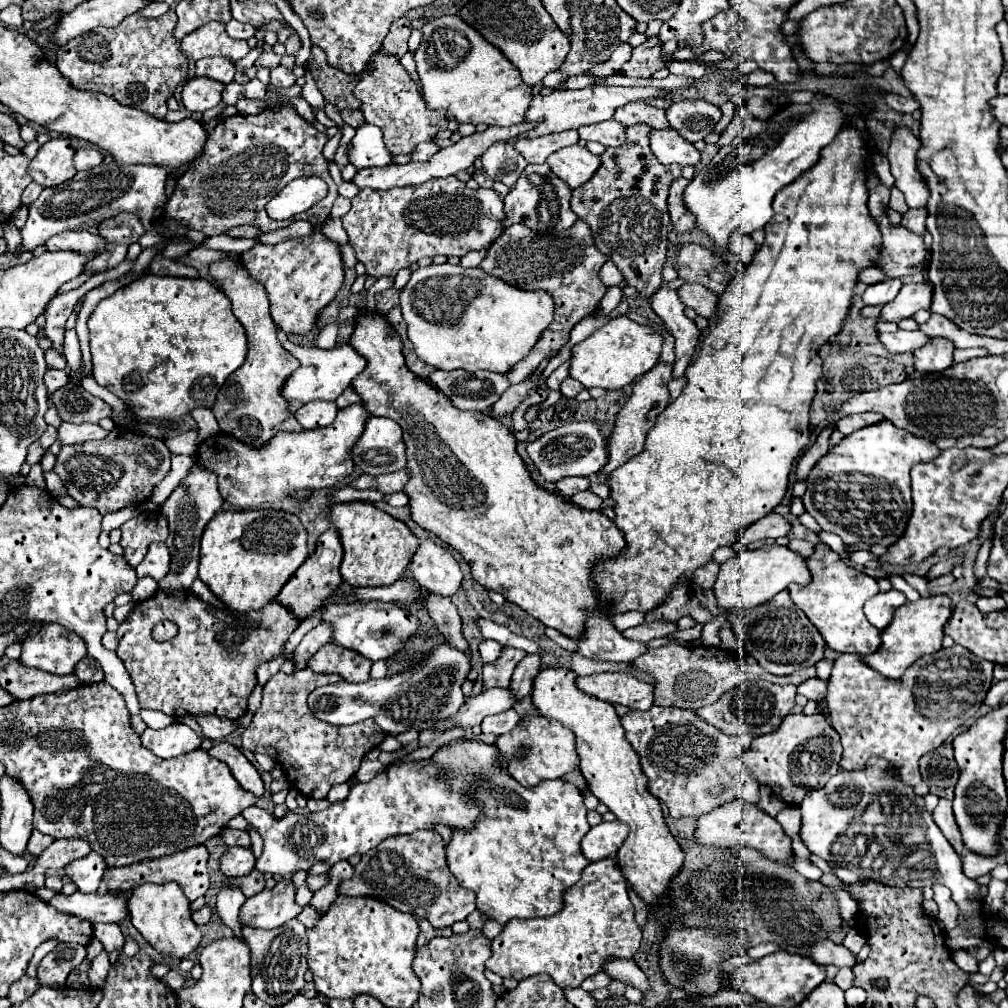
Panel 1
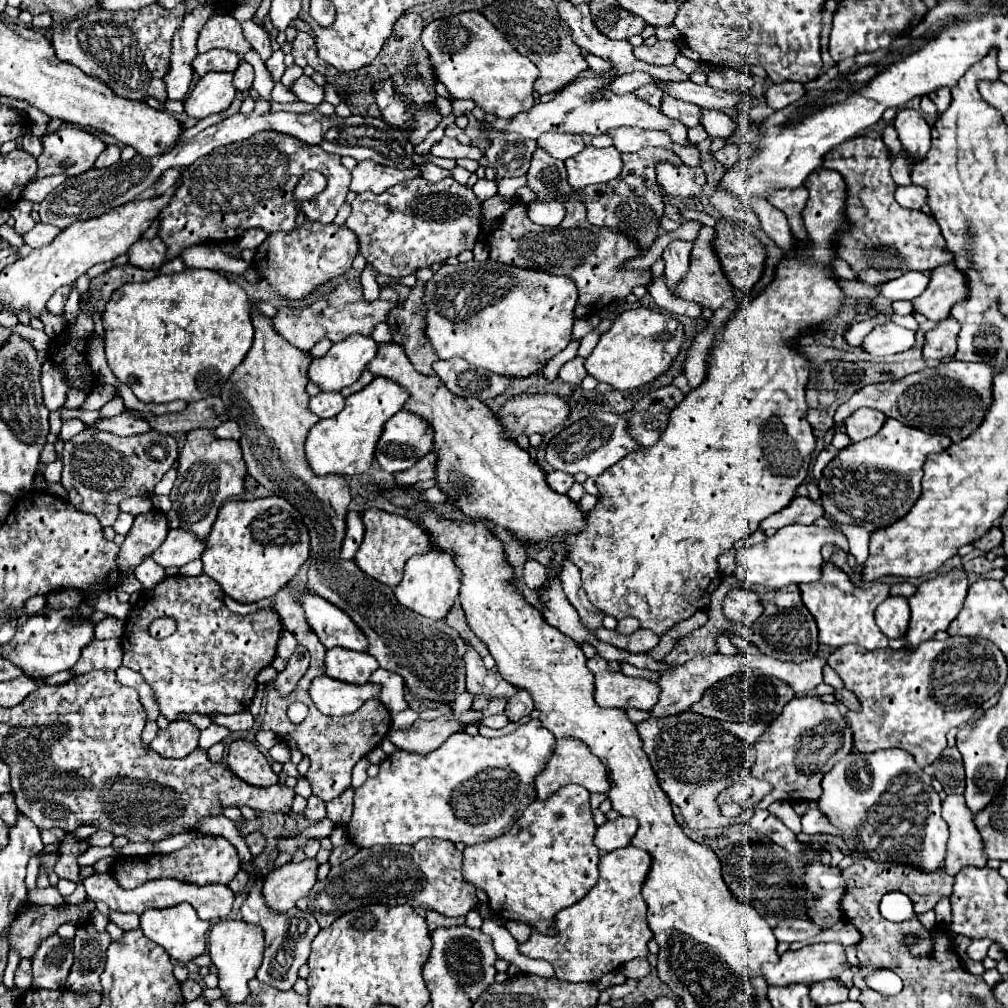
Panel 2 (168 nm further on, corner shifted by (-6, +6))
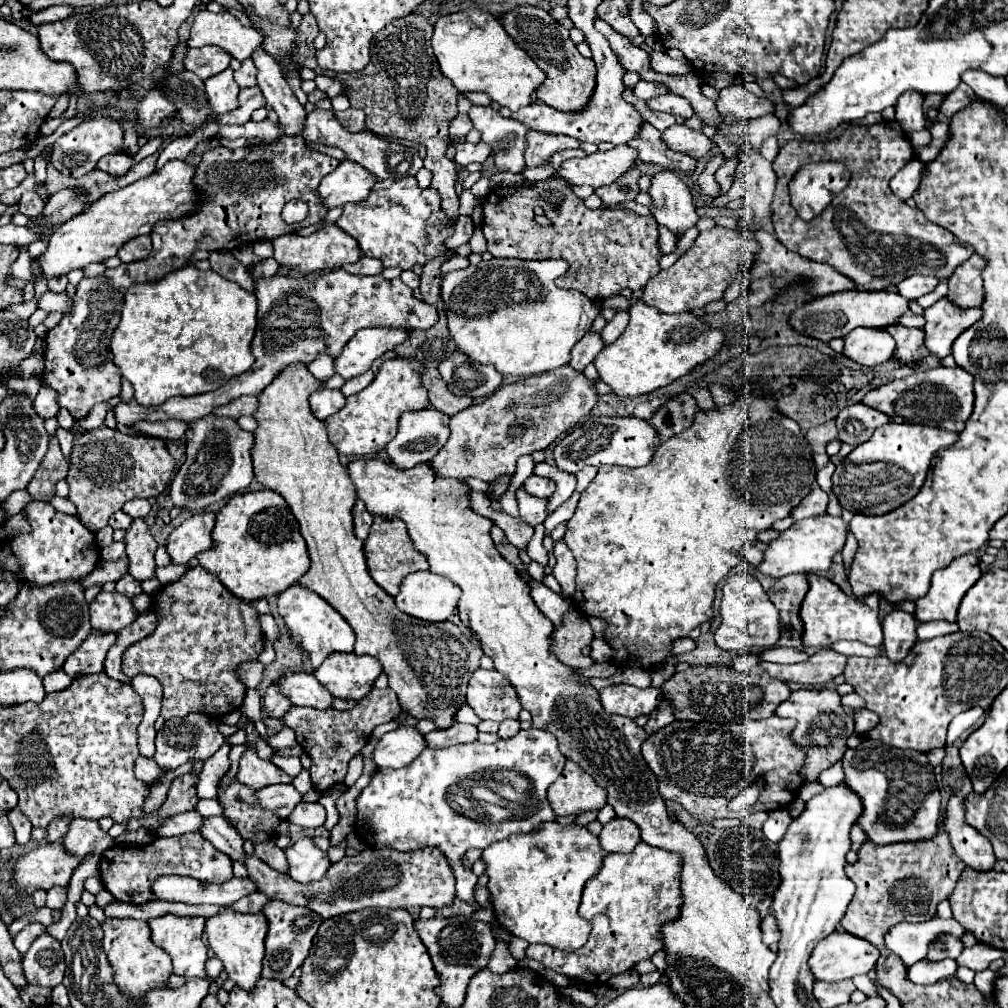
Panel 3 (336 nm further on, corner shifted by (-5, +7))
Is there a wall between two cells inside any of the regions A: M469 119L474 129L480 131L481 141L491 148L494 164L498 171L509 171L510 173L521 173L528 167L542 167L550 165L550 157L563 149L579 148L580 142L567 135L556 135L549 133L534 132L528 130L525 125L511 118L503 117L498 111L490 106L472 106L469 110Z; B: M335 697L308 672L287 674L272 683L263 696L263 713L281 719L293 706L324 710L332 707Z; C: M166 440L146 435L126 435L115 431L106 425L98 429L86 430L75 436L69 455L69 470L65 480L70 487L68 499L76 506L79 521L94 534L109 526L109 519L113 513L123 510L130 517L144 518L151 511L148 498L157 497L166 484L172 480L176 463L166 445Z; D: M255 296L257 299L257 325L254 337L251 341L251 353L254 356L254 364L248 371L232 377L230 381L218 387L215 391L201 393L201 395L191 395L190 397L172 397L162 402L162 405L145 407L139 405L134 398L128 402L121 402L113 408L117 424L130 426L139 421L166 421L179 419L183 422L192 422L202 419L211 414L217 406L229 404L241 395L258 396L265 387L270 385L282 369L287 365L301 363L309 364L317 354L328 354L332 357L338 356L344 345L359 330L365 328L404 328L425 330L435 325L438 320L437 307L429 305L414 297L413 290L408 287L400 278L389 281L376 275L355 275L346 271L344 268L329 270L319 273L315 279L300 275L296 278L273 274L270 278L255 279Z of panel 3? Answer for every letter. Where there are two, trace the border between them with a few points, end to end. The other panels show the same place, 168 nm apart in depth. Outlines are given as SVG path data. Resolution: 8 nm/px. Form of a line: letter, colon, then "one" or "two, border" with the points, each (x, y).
A: two, border (528, 130), (525, 135), (526, 147), (523, 153), (526, 167)
B: two, border (278, 681), (279, 690), (290, 701), (292, 706)
C: two, border (147, 500), (145, 498), (133, 498), (122, 509)
D: one

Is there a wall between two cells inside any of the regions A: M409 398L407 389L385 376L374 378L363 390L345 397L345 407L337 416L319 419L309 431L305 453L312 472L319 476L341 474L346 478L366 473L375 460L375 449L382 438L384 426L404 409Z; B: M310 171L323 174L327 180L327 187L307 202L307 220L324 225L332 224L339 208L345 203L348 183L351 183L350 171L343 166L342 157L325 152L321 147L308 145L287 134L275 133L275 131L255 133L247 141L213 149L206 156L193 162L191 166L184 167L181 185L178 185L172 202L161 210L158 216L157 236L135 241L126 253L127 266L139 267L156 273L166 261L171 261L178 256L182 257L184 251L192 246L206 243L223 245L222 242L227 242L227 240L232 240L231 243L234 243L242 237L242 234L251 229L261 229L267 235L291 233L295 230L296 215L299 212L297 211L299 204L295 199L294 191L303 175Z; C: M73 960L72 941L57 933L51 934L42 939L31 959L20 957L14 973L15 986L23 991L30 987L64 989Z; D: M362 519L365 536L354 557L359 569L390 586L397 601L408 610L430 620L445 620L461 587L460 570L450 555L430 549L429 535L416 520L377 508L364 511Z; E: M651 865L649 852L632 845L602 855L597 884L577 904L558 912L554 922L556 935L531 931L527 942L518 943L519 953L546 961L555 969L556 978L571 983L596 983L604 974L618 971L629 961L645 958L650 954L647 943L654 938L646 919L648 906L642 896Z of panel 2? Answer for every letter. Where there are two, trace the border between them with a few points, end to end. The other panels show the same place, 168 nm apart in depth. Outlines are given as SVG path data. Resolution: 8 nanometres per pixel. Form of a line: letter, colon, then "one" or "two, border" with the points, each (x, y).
A: one
B: two, border (158, 235), (165, 247), (166, 260)
C: two, border (30, 959), (31, 973), (32, 986)
D: two, border (430, 549), (421, 554), (415, 554), (405, 563), (403, 575), (394, 589)
E: one

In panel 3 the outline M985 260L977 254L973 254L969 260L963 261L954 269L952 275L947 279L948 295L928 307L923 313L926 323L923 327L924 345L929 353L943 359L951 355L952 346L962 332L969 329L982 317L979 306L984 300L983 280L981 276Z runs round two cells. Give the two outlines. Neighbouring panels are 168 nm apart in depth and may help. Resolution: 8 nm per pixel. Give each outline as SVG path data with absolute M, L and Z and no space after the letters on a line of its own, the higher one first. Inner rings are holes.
M973 254L954 269L947 279L948 301L962 309L979 307L984 300L983 280L981 276L985 260Z
M948 298L940 299L934 303L931 307L928 307L923 313L926 319L926 323L923 327L924 331L924 345L928 349L929 353L943 359L947 355L951 355L952 346L958 336L961 336L962 332L969 329L974 325L976 321L982 317L982 310L979 307L971 307L969 309L962 309L954 306L948 301Z

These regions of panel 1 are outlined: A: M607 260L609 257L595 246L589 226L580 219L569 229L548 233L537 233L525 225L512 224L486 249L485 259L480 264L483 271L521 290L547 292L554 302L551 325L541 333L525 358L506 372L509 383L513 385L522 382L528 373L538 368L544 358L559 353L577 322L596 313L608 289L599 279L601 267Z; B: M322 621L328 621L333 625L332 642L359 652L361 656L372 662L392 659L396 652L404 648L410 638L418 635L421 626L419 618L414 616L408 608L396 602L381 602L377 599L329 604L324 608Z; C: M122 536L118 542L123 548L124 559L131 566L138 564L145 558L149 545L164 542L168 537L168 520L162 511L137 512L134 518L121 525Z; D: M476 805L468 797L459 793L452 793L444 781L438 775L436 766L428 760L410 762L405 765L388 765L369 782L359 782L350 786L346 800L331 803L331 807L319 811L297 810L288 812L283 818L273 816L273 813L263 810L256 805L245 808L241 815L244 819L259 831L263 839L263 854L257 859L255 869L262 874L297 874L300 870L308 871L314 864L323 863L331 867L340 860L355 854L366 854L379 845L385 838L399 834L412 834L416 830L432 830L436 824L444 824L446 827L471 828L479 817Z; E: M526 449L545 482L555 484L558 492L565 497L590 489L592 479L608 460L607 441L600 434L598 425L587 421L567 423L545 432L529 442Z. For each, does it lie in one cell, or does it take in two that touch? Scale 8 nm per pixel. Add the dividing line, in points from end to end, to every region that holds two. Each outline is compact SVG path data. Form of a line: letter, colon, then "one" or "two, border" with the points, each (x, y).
A: one
B: one
C: one
D: one
E: two, border (592, 478), (589, 476), (567, 476), (561, 478), (555, 484)

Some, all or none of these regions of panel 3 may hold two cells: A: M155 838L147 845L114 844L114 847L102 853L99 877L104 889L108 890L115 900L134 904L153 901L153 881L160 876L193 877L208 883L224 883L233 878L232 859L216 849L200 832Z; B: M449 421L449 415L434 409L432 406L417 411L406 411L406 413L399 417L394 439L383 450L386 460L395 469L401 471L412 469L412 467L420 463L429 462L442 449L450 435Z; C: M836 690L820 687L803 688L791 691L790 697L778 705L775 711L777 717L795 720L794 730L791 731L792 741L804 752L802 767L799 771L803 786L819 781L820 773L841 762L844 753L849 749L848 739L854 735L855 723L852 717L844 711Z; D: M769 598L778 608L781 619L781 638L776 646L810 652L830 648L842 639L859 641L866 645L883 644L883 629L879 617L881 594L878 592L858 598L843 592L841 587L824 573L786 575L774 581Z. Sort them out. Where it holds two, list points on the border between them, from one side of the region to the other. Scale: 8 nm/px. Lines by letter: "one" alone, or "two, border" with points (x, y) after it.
A: one
B: one
C: one
D: two, border (807, 574), (808, 588), (799, 610), (799, 616), (803, 624), (801, 643), (806, 648)

